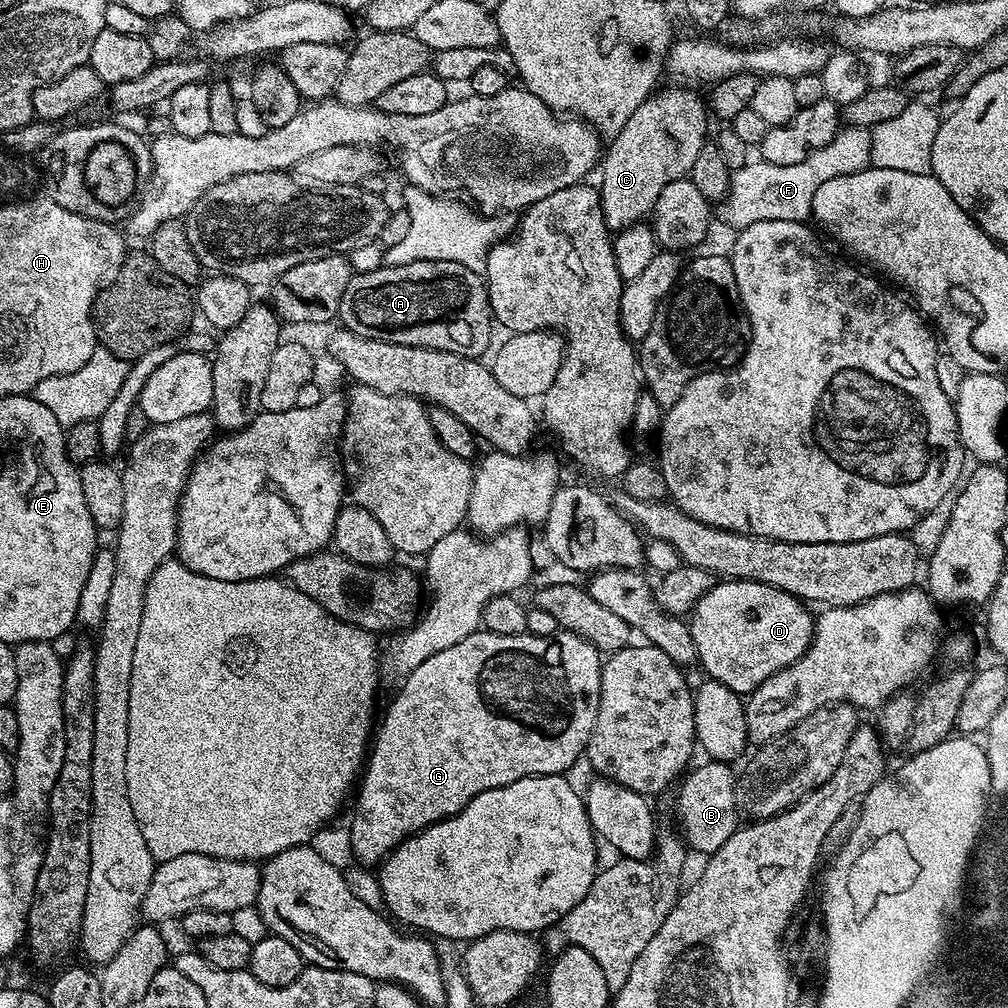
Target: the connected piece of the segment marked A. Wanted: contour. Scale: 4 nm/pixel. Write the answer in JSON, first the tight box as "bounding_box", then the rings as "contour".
{"bounding_box":[338,260,494,358],"contour":[[[415,260],[405,264],[385,264],[383,268],[369,272],[357,272],[350,277],[345,293],[341,296],[338,320],[354,334],[362,334],[362,338],[374,338],[402,346],[422,346],[459,356],[480,358],[488,347],[493,347],[494,317],[488,301],[488,285],[481,273],[458,262]]]}

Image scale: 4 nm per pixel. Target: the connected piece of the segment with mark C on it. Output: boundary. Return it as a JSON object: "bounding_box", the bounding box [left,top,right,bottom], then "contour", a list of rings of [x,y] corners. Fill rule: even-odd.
{"bounding_box":[598,86,710,230],"contour":[[[692,86],[671,87],[661,87],[655,94],[646,97],[642,106],[638,106],[634,114],[628,116],[627,122],[620,125],[620,133],[611,137],[612,145],[609,148],[607,145],[603,149],[602,159],[598,164],[598,173],[600,172],[598,191],[602,202],[602,214],[610,230],[629,228],[631,224],[639,224],[645,218],[651,217],[658,202],[658,194],[662,194],[662,190],[666,190],[670,182],[683,180],[691,173],[698,153],[709,139],[710,108],[705,97],[703,100],[696,93],[697,89]]]}

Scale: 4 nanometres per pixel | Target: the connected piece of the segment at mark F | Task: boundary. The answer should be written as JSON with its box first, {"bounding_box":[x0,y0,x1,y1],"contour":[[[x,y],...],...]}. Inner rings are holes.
{"bounding_box":[721,125,872,230],"contour":[[[847,125],[837,132],[835,138],[827,143],[822,150],[814,151],[802,162],[795,166],[775,166],[773,163],[766,163],[761,160],[750,160],[744,167],[735,169],[732,172],[726,201],[721,203],[723,222],[739,230],[746,225],[753,225],[760,221],[798,221],[805,223],[812,216],[814,194],[818,192],[819,186],[830,182],[833,178],[846,177],[847,174],[861,172],[869,167],[871,163],[870,142],[872,141],[871,131],[867,128]]]}

